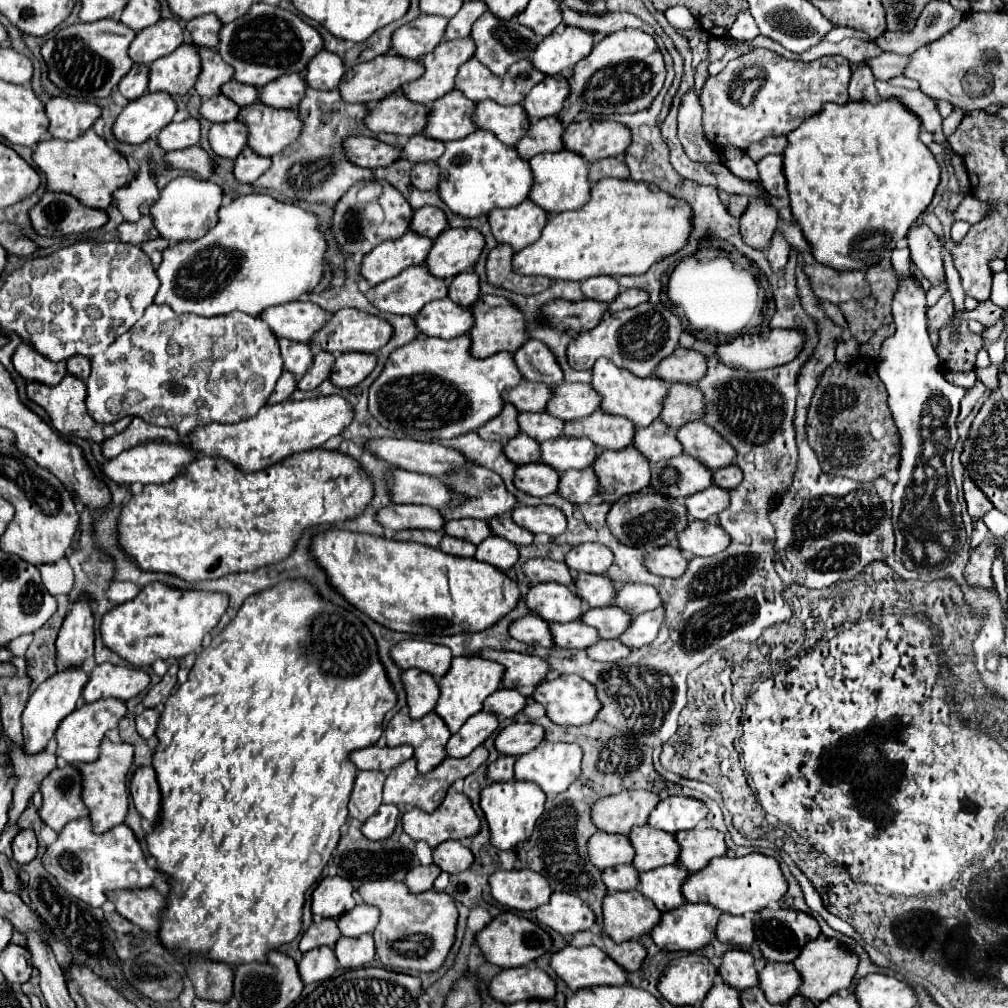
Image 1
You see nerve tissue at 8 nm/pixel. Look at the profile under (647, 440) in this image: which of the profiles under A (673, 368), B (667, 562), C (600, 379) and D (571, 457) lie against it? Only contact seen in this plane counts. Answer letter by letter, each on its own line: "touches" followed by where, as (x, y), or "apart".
A: apart
B: apart
C: touches (648, 424)
D: apart

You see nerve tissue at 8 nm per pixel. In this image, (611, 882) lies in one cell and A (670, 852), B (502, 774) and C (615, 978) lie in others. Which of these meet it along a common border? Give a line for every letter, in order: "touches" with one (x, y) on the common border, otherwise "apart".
A: touches (635, 867)
B: apart
C: apart

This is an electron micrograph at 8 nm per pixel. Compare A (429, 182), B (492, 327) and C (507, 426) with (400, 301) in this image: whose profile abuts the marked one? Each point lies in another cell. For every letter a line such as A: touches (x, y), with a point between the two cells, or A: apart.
A: apart
B: apart
C: apart

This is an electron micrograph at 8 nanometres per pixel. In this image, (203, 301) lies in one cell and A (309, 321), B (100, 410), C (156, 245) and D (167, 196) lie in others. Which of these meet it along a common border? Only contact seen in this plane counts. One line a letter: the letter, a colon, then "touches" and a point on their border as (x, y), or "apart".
A: touches (280, 304)
B: touches (203, 315)
C: touches (161, 258)
D: touches (204, 234)

